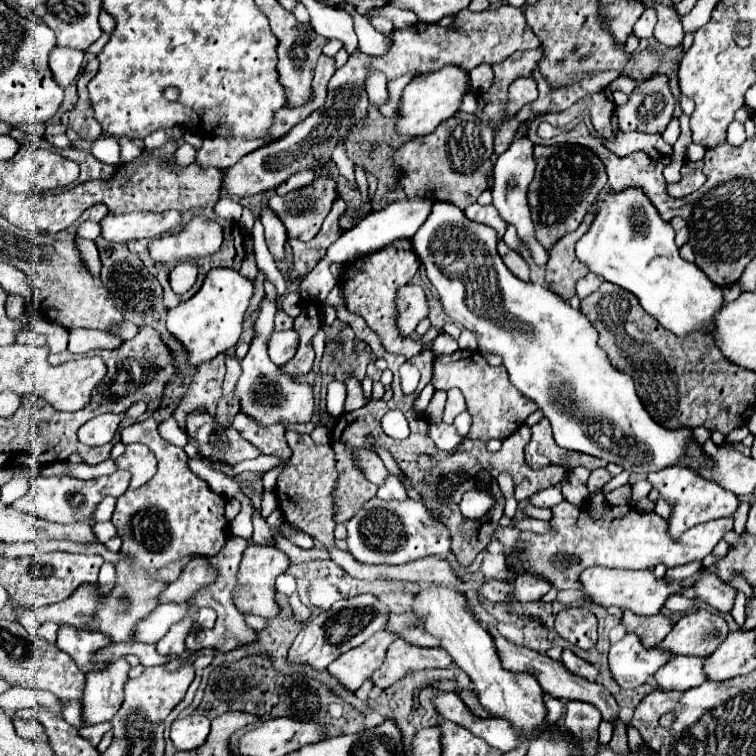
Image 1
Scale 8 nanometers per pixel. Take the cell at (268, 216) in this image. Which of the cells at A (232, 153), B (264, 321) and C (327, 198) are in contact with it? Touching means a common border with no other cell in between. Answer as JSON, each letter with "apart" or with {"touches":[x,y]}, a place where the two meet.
{"A":"apart","B":"apart","C":{"touches":[280,221]}}

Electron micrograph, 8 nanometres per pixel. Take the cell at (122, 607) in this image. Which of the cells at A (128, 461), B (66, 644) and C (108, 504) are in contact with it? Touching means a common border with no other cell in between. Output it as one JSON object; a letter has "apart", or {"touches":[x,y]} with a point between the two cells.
{"A":{"touches":[155,459]},"B":{"touches":[88,630]},"C":{"touches":[114,508]}}

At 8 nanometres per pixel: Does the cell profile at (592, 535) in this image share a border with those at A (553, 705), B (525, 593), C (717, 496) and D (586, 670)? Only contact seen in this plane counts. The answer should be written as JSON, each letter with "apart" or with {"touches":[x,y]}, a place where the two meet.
{"A":"apart","B":{"touches":[539,575]},"C":{"touches":[692,526]},"D":"apart"}

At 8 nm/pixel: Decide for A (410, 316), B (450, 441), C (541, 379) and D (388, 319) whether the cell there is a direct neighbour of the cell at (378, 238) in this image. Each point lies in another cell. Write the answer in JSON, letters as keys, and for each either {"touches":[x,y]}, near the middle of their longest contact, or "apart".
{"A":"apart","B":"apart","C":{"touches":[424,221]},"D":{"touches":[379,249]}}

